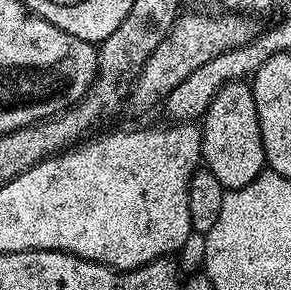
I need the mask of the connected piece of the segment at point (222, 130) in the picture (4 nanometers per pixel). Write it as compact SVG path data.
M245 80L229 81L208 103L208 111L205 117L201 118L200 128L202 131L202 161L205 168L220 179L223 189L229 191L239 189L248 183L252 183L267 168L266 156L264 155L264 143L260 135L260 119L256 115L256 99L254 90Z

